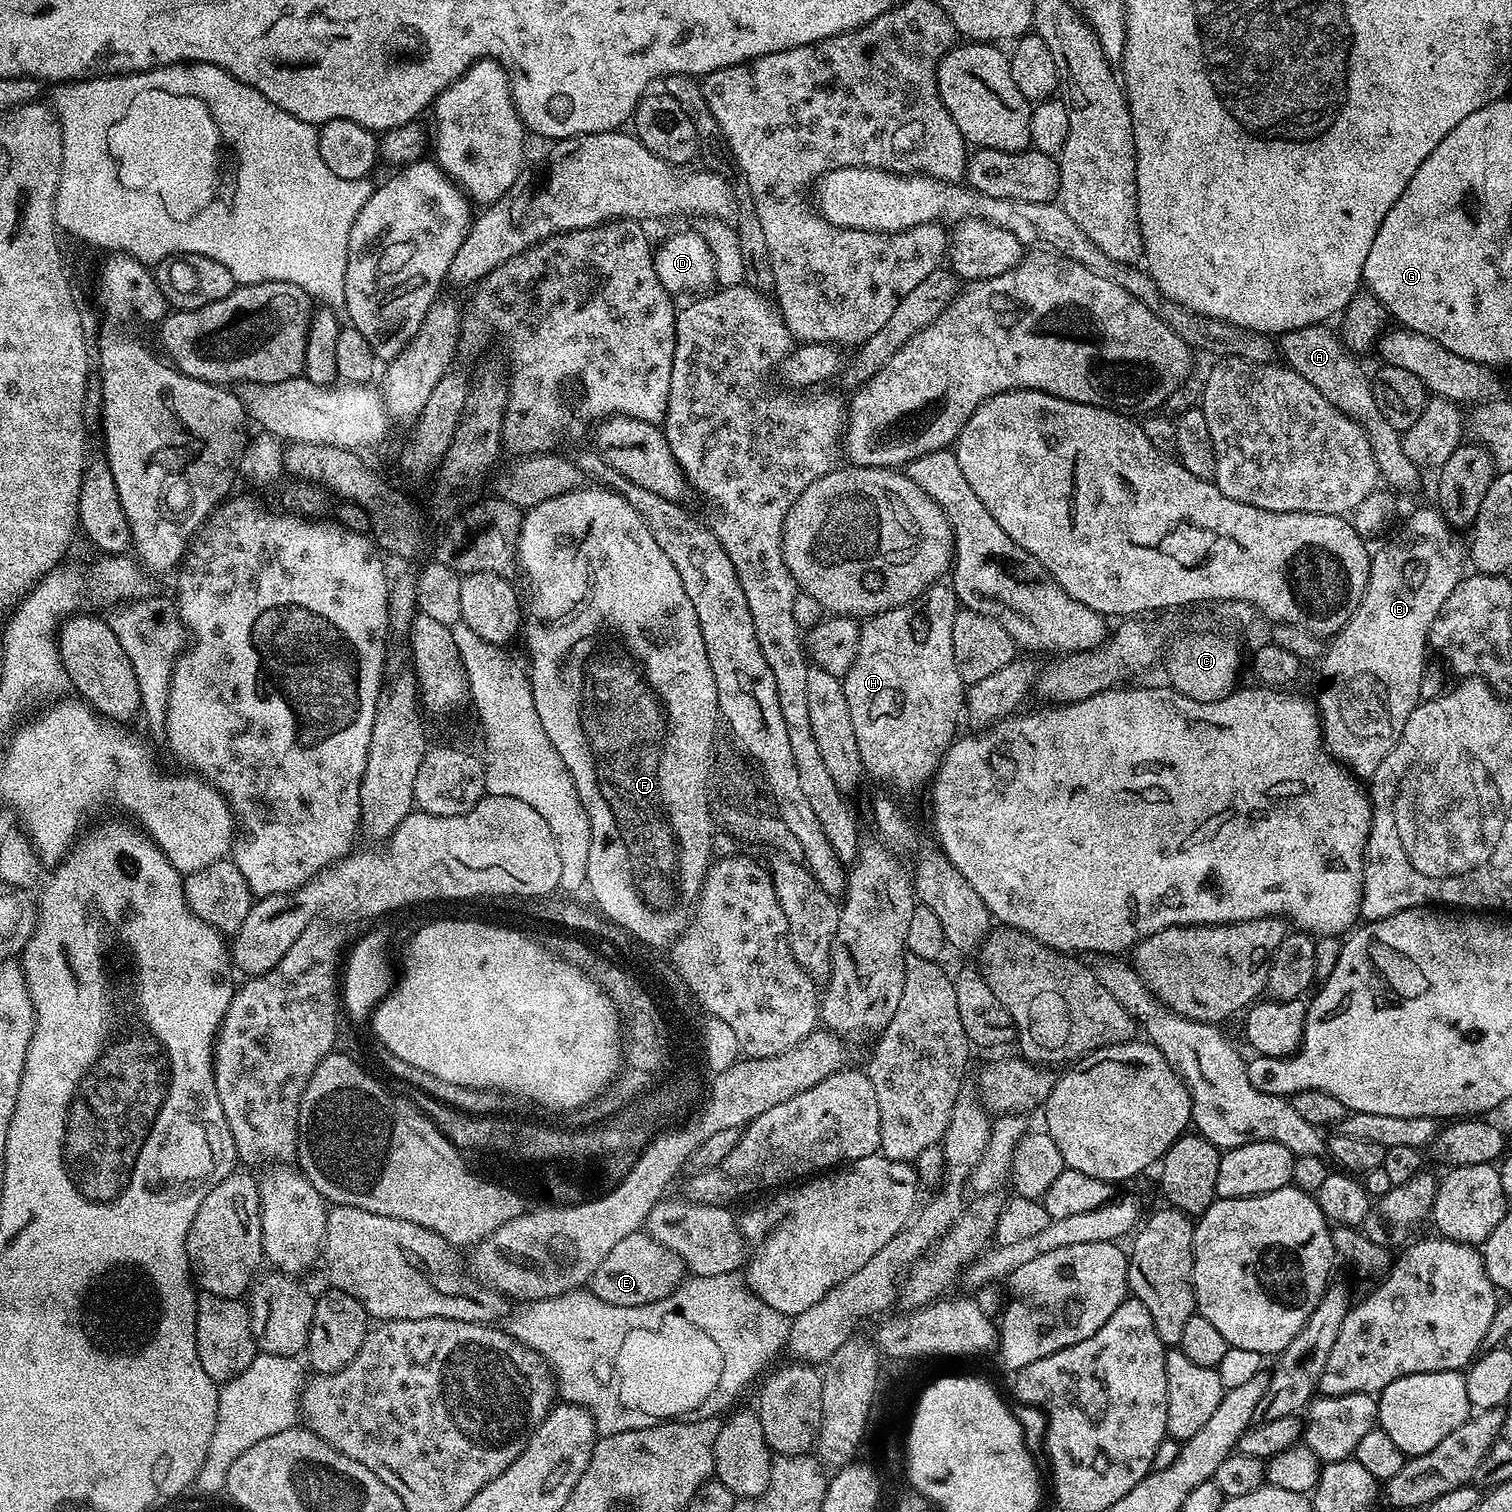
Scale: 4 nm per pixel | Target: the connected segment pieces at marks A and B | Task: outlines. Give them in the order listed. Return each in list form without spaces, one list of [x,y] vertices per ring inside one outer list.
[[[1324,324],[1314,326],[1302,326],[1298,330],[1290,330],[1283,333],[1278,340],[1278,352],[1283,363],[1293,368],[1326,402],[1338,406],[1342,414],[1346,414],[1370,438],[1370,448],[1374,450],[1374,462],[1380,467],[1380,475],[1386,481],[1387,487],[1392,490],[1396,488],[1412,488],[1419,482],[1422,476],[1421,469],[1416,467],[1410,458],[1406,458],[1406,450],[1402,433],[1397,428],[1390,426],[1386,418],[1378,410],[1378,402],[1374,402],[1374,390],[1369,373],[1364,373],[1364,368],[1355,360],[1353,353],[1346,347],[1343,339],[1336,336]]]
[[[1435,507],[1418,509],[1389,544],[1371,553],[1372,565],[1362,602],[1348,625],[1331,637],[1322,657],[1324,689],[1318,699],[1318,711],[1324,747],[1333,760],[1341,761],[1357,778],[1371,778],[1382,766],[1382,758],[1390,754],[1406,726],[1406,718],[1422,699],[1424,655],[1430,652],[1428,635],[1444,601],[1466,575],[1466,544],[1455,535],[1459,536]]]

